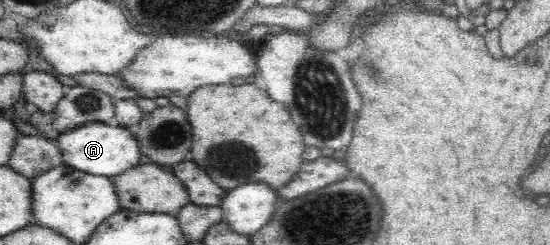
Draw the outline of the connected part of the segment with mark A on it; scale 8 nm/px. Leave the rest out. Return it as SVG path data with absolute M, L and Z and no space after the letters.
M101 122L86 123L74 131L60 134L54 141L62 152L63 163L72 169L83 171L90 175L98 175L112 179L123 171L142 163L138 142L133 135L133 129L113 126Z

